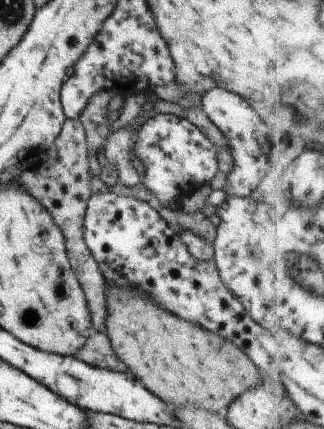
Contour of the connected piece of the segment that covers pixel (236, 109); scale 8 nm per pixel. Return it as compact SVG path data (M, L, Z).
M213 87L203 95L202 109L205 115L213 122L221 133L227 138L229 150L233 156L233 168L227 174L224 190L228 196L247 197L255 196L257 187L265 184L269 179L267 161L271 155L263 155L257 145L255 129L268 132L263 126L258 113L240 95L227 91L222 87Z

